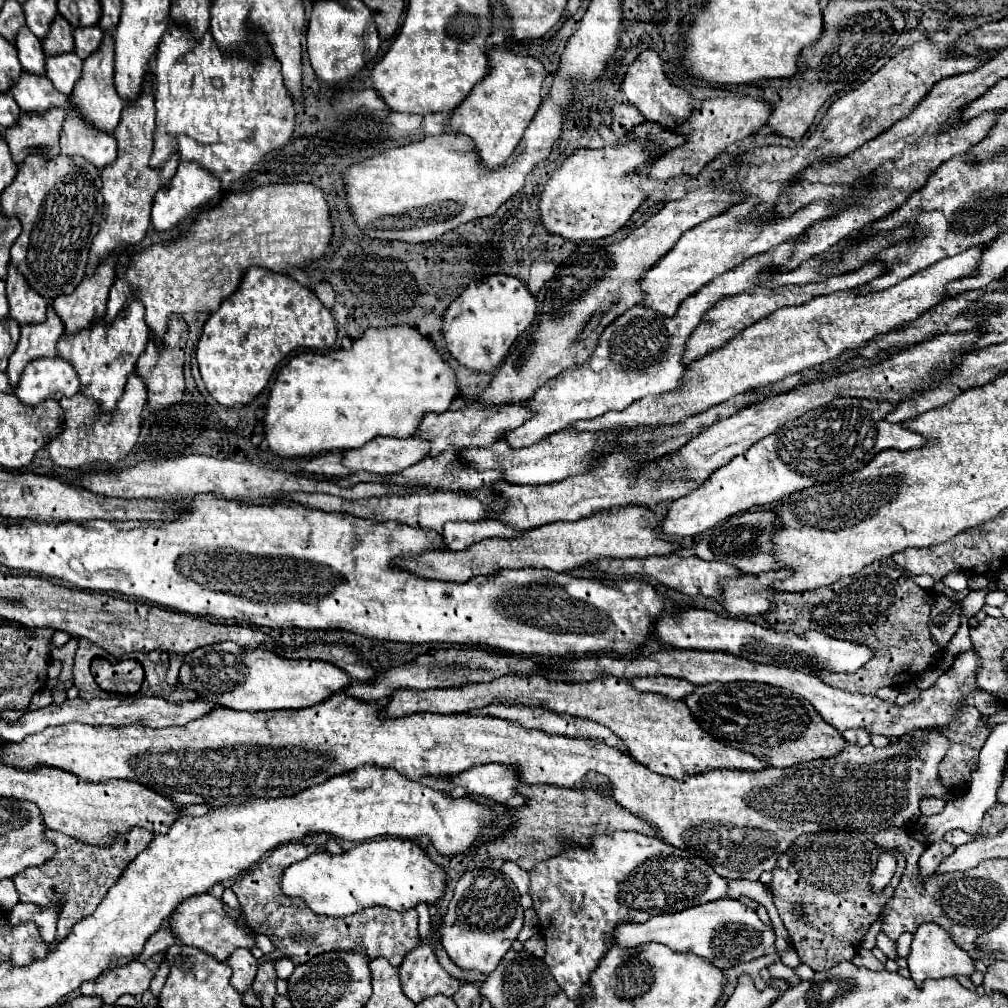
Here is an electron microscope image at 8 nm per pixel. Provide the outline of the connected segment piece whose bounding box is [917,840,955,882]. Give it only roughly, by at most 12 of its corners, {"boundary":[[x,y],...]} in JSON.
{"boundary":[[945,840],[933,844],[921,854],[917,882],[933,874],[955,846]]}

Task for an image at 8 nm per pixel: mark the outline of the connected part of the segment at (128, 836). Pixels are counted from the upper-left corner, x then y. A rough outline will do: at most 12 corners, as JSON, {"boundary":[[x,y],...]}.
{"boundary":[[47,830],[55,856],[13,878],[19,902],[59,906],[53,950],[153,840],[89,846]]}

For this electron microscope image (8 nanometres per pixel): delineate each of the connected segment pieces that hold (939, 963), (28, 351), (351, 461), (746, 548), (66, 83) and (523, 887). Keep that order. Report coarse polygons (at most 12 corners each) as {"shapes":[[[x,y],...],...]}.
{"shapes":[[[943,926],[913,934],[911,978],[971,976],[973,958]],[[49,306],[43,324],[21,326],[7,376],[15,388],[35,358],[55,358],[63,324]],[[375,438],[345,450],[357,472],[401,472],[429,456],[429,442]],[[745,512],[697,536],[703,560],[745,574],[781,570],[773,560],[779,516]],[[73,52],[47,58],[47,78],[71,94],[83,60]],[[503,862],[501,870],[515,882],[521,894],[529,890],[529,872],[515,862]]]}

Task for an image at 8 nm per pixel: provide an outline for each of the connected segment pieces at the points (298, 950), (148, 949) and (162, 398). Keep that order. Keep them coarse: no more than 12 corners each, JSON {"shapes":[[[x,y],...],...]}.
{"shapes":[[[275,848],[231,889],[247,926],[295,964],[363,948],[397,968],[415,908],[313,914],[281,894],[283,868],[323,848]],[[169,928],[157,930],[139,954],[147,962],[153,954],[175,944]],[[173,316],[137,360],[153,412],[181,402],[187,324]]]}

